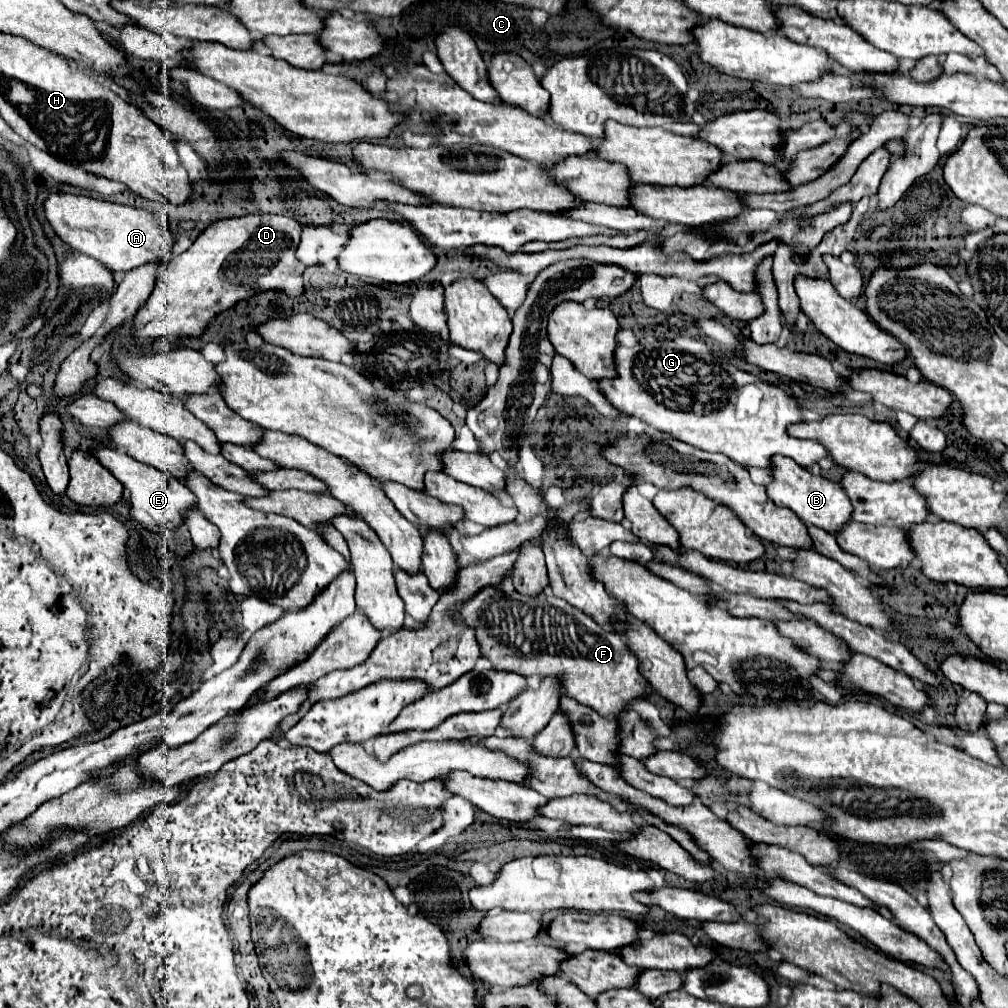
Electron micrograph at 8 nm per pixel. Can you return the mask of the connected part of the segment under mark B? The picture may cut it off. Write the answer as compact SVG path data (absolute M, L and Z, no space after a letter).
M776 455L772 457L772 479L766 485L768 497L782 507L792 509L804 523L818 525L820 529L826 529L830 533L838 531L838 525L846 523L850 519L850 499L846 497L844 489L838 483L832 483L820 475L812 475L808 469L800 467L790 457Z

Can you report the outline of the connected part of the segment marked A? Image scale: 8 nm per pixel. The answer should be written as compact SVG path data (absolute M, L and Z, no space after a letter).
M52 193L44 199L44 213L56 235L72 249L86 253L112 271L130 271L150 261L172 261L172 233L150 211L72 193Z

